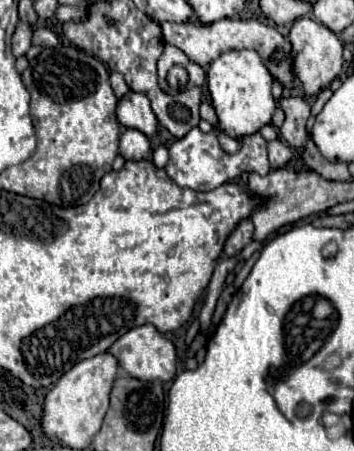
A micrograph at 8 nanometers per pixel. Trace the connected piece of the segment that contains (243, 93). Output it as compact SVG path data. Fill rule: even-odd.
M254 49L226 51L208 69L208 91L218 115L218 127L230 137L246 137L270 125L276 101L272 97L272 75Z

